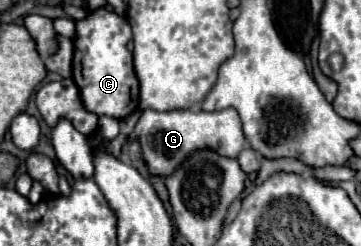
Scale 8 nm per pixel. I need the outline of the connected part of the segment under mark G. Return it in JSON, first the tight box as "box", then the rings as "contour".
{"box":[132,107,244,177],"contour":[[[228,107],[222,111],[206,113],[206,111],[190,111],[190,109],[174,109],[174,111],[152,111],[144,109],[142,117],[132,133],[134,137],[140,137],[142,143],[142,157],[150,169],[152,175],[166,177],[196,149],[210,147],[218,151],[224,157],[238,157],[238,153],[244,149],[244,133],[242,133],[242,121],[236,113],[236,109]]]}

